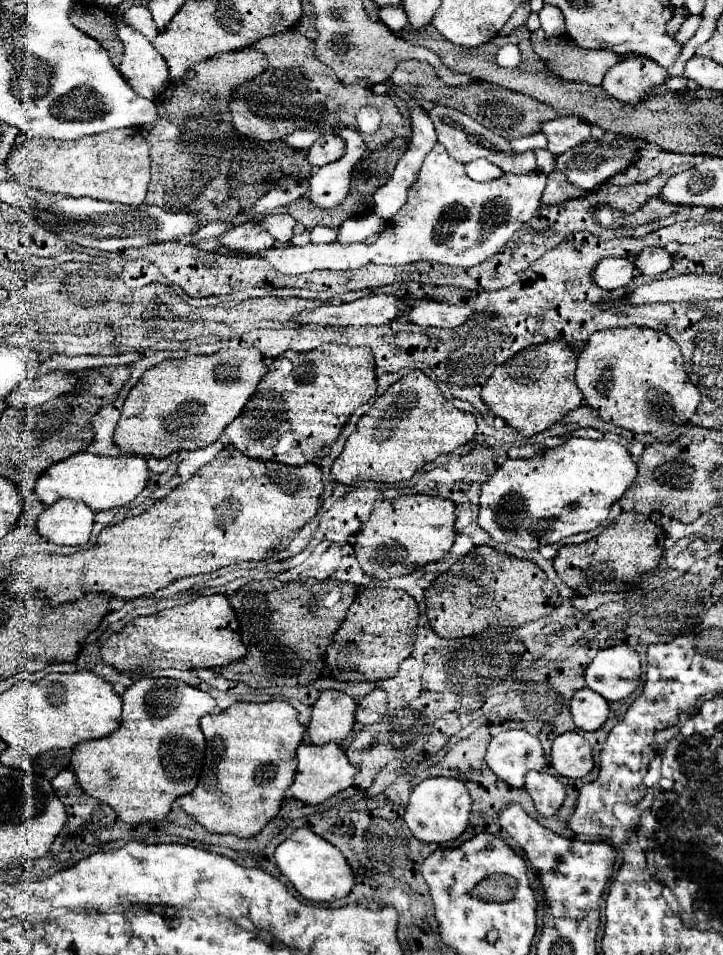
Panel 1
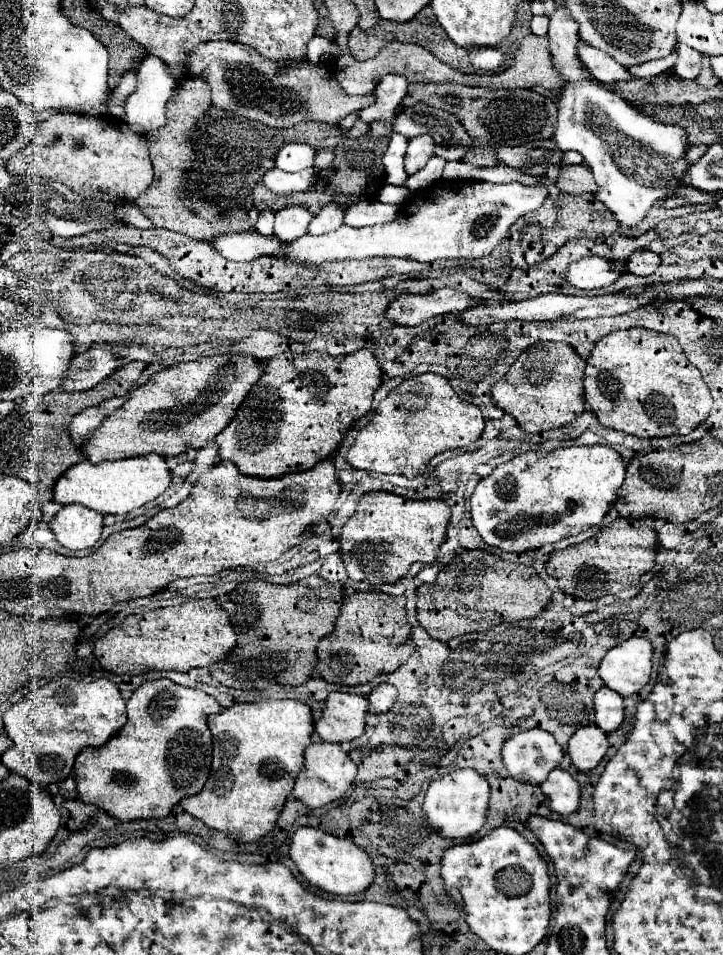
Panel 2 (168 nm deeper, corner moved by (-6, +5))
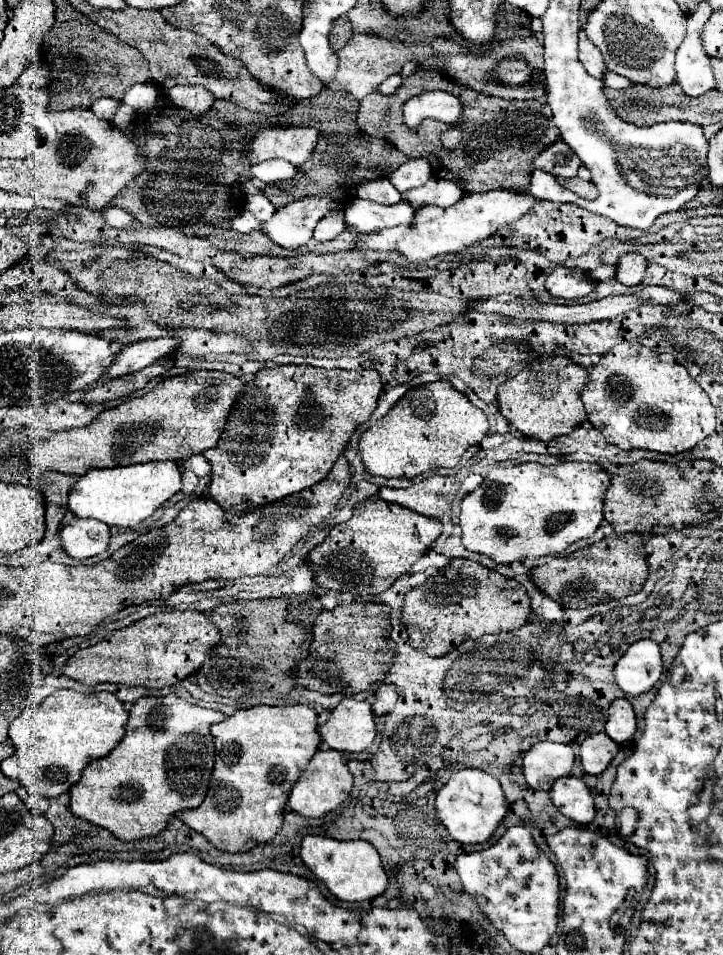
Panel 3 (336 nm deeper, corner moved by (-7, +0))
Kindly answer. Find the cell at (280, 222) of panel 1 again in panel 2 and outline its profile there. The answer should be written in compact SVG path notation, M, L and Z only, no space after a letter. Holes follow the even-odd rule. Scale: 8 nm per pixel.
M287 206L275 212L275 236L283 242L297 240L299 236L307 234L307 226L313 214L301 206Z

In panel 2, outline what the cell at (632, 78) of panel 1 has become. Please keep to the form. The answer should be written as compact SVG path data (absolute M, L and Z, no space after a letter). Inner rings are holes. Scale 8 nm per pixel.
M579 42L579 58L581 62L591 70L591 74L601 82L601 84L613 84L613 82L621 82L621 80L629 80L635 78L625 66L621 66L615 58L609 58L609 54L587 46L583 42Z

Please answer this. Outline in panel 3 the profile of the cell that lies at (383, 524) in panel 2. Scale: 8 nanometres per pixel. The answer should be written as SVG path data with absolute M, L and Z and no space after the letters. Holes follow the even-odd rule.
M374 495L354 507L350 521L332 527L328 537L306 555L306 563L322 589L376 595L386 591L402 573L408 573L412 563L426 555L440 533L442 525L436 519L422 517L398 503L388 503Z

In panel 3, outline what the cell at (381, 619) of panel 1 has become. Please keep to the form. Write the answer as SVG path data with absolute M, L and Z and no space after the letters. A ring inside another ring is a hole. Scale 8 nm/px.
M352 603L338 605L330 611L322 611L312 625L310 653L298 665L296 685L302 685L324 695L336 693L336 685L342 693L360 693L370 685L384 681L392 659L394 641L390 641L390 607L380 603Z

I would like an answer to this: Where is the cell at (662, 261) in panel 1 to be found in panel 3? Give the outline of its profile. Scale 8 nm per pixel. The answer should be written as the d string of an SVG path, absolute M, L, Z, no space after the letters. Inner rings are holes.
M638 253L620 255L616 261L616 279L622 285L638 285L646 271L646 259Z

